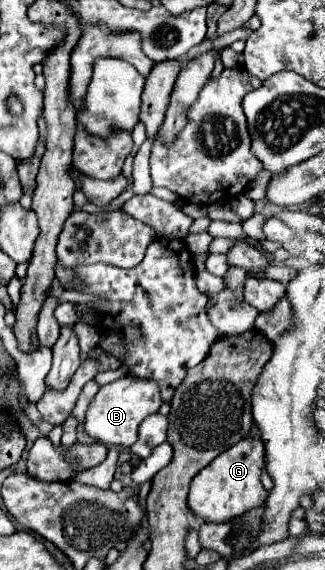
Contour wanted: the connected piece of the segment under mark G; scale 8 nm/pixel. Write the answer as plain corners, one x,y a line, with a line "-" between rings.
244,438
224,454
216,456
202,472
198,472
190,484
188,506
206,522
226,522
244,514
246,510
266,502
268,492
260,482
264,468
264,444
260,438

